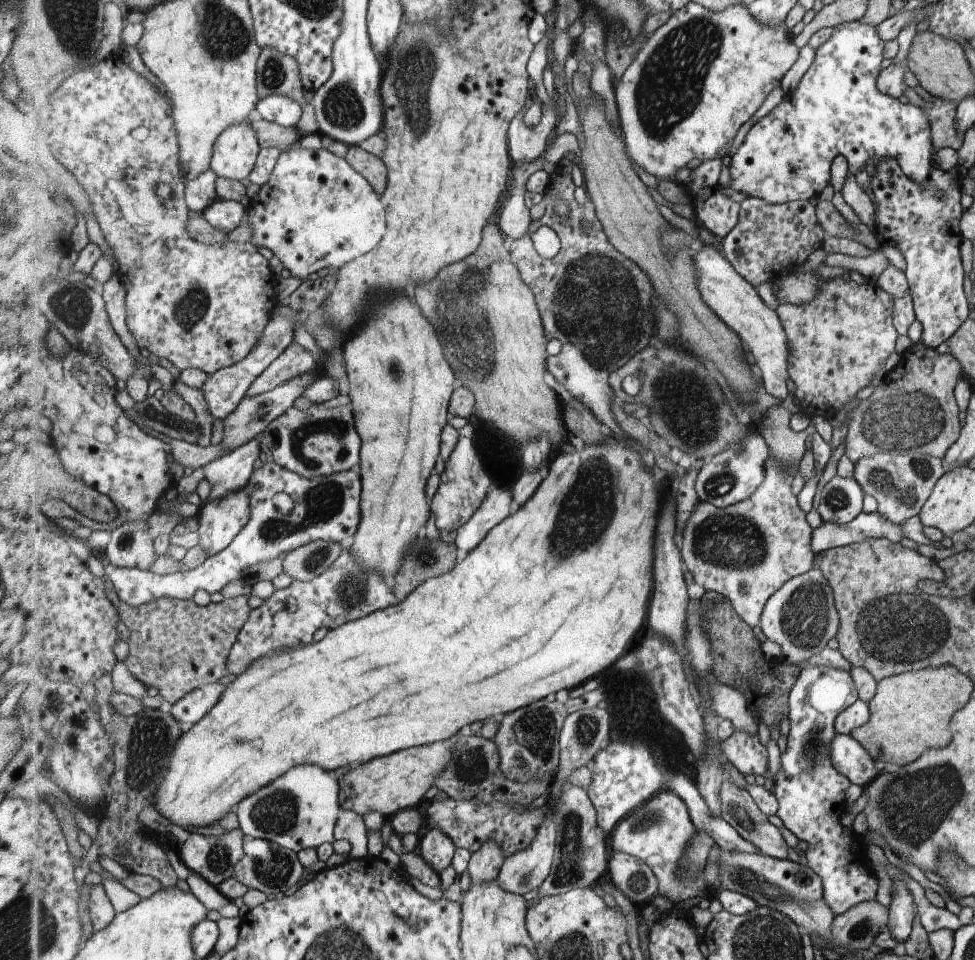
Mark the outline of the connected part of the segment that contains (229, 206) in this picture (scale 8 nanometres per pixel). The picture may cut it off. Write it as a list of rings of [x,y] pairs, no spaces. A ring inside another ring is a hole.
[[[217,199],[202,215],[205,220],[213,226],[218,228],[221,232],[233,232],[235,228],[241,226],[241,222],[246,216],[246,202],[227,201]]]

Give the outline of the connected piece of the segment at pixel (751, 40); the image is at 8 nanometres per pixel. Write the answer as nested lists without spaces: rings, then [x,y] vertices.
[[[695,1],[687,3],[685,8],[672,14],[669,18],[669,22],[666,22],[657,32],[654,32],[646,41],[641,45],[637,56],[632,63],[628,66],[626,71],[622,74],[618,85],[614,91],[615,100],[618,107],[618,115],[620,119],[620,128],[624,135],[625,146],[627,148],[627,155],[643,170],[652,174],[656,179],[669,180],[677,183],[677,174],[691,164],[691,160],[700,160],[705,162],[711,159],[719,159],[719,156],[729,154],[731,146],[733,146],[733,140],[737,136],[737,132],[741,130],[742,124],[745,124],[747,120],[751,120],[751,117],[763,102],[765,98],[769,96],[769,93],[775,88],[781,88],[781,79],[795,64],[796,60],[799,60],[799,46],[795,44],[794,38],[790,33],[791,30],[787,28],[784,22],[781,22],[779,26],[767,26],[767,24],[761,24],[748,8],[749,2],[737,2],[725,10],[719,10],[719,12],[713,12],[709,8],[705,8],[703,4],[699,4]]]

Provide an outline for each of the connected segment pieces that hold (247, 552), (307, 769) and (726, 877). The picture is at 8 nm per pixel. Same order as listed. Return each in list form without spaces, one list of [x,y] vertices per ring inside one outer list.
[[[277,461],[259,464],[253,471],[247,486],[251,492],[251,518],[249,524],[239,532],[228,548],[210,556],[207,562],[184,573],[157,575],[145,567],[115,566],[107,560],[103,550],[90,550],[103,565],[105,574],[112,581],[120,600],[129,606],[143,604],[169,596],[191,600],[197,590],[207,593],[220,592],[233,580],[245,576],[245,570],[267,560],[275,560],[285,552],[289,553],[314,540],[350,542],[361,524],[362,475],[358,469],[341,474],[307,478],[292,470],[279,466]]]
[[[299,766],[277,782],[249,794],[234,806],[240,828],[247,837],[269,839],[301,852],[336,841],[334,830],[342,812],[340,782],[319,766]]]
[[[720,850],[720,865],[721,879],[719,885],[725,889],[739,891],[751,897],[761,907],[769,907],[773,910],[778,910],[783,914],[792,918],[804,931],[809,935],[817,934],[821,936],[827,944],[833,940],[833,930],[831,926],[837,918],[837,914],[829,908],[825,894],[823,894],[823,880],[818,876],[808,864],[801,865],[791,860],[781,860],[771,856],[761,854],[743,854],[743,852],[727,852]]]

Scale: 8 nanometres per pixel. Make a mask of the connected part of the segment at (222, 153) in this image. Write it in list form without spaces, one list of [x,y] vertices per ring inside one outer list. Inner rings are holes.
[[[252,119],[233,124],[216,140],[210,168],[219,177],[237,181],[249,179],[261,150],[251,121]]]

